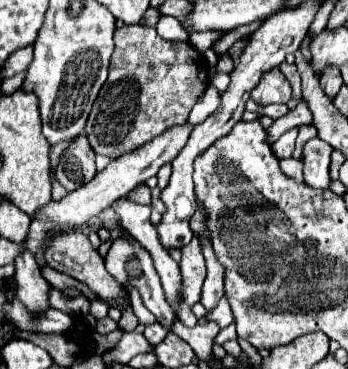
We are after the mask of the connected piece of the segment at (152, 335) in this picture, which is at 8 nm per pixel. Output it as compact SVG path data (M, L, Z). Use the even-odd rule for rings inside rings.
M155 322L155 324L149 324L147 328L145 328L145 332L143 332L143 336L155 346L155 344L159 344L159 342L163 342L165 340L165 336L167 336L167 330L159 324L159 322Z

